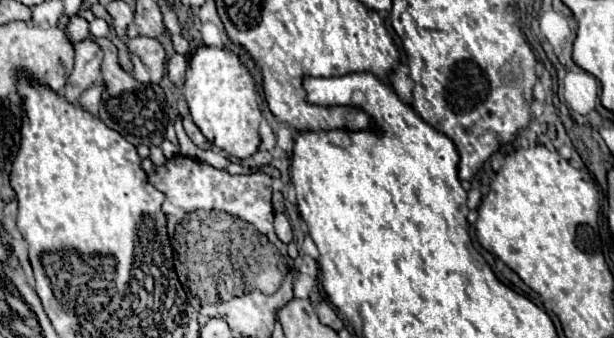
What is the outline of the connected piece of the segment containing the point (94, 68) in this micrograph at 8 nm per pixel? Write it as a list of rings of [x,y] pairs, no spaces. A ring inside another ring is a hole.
[[[86,39],[86,41],[76,45],[74,69],[72,69],[70,77],[68,77],[64,93],[62,93],[62,97],[66,97],[66,101],[78,103],[80,95],[86,89],[90,89],[90,85],[94,85],[94,83],[98,83],[102,79],[100,61],[102,61],[102,51],[94,41]]]

